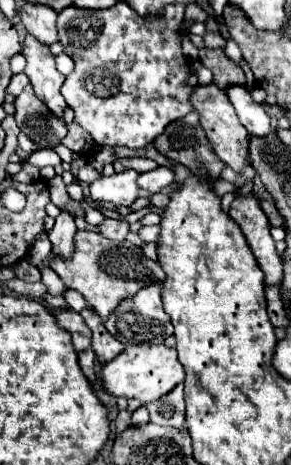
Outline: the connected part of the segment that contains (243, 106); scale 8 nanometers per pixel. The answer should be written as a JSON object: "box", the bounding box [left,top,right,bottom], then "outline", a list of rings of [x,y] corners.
{"box":[227,85,273,137],"outline":[[[235,85],[235,89],[227,91],[229,101],[233,103],[241,125],[249,131],[249,135],[253,137],[267,137],[269,133],[273,133],[273,127],[269,125],[269,115],[265,113],[263,105],[257,105],[253,101],[253,97],[249,95],[247,89],[239,89]]]}

